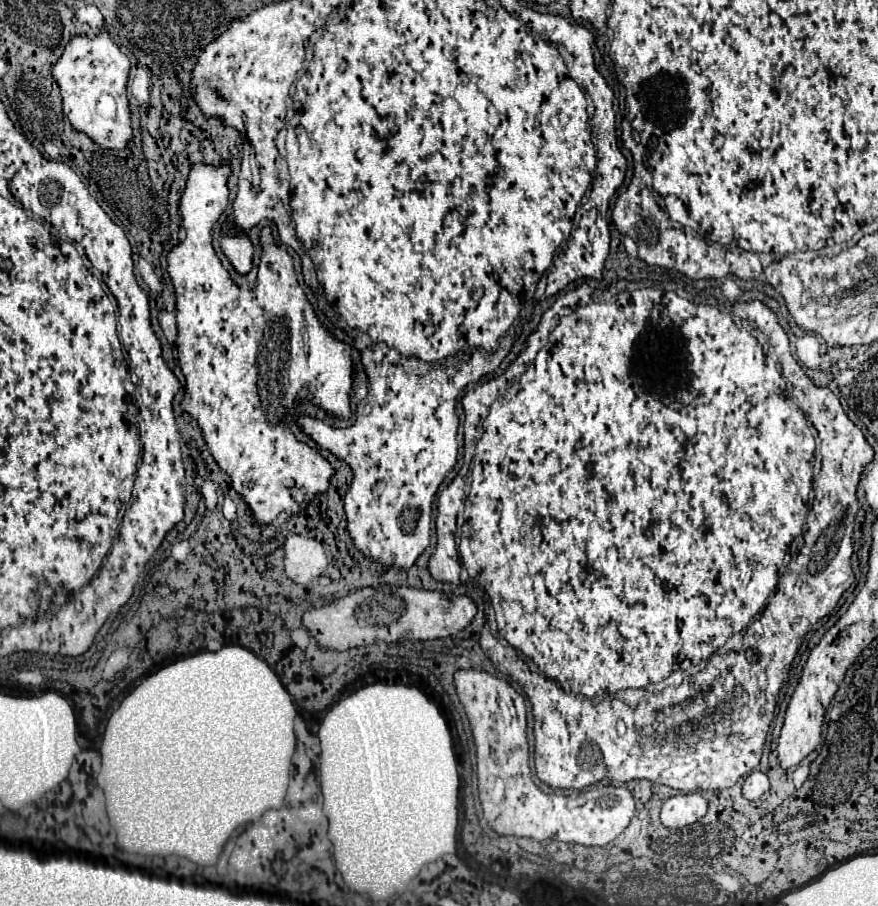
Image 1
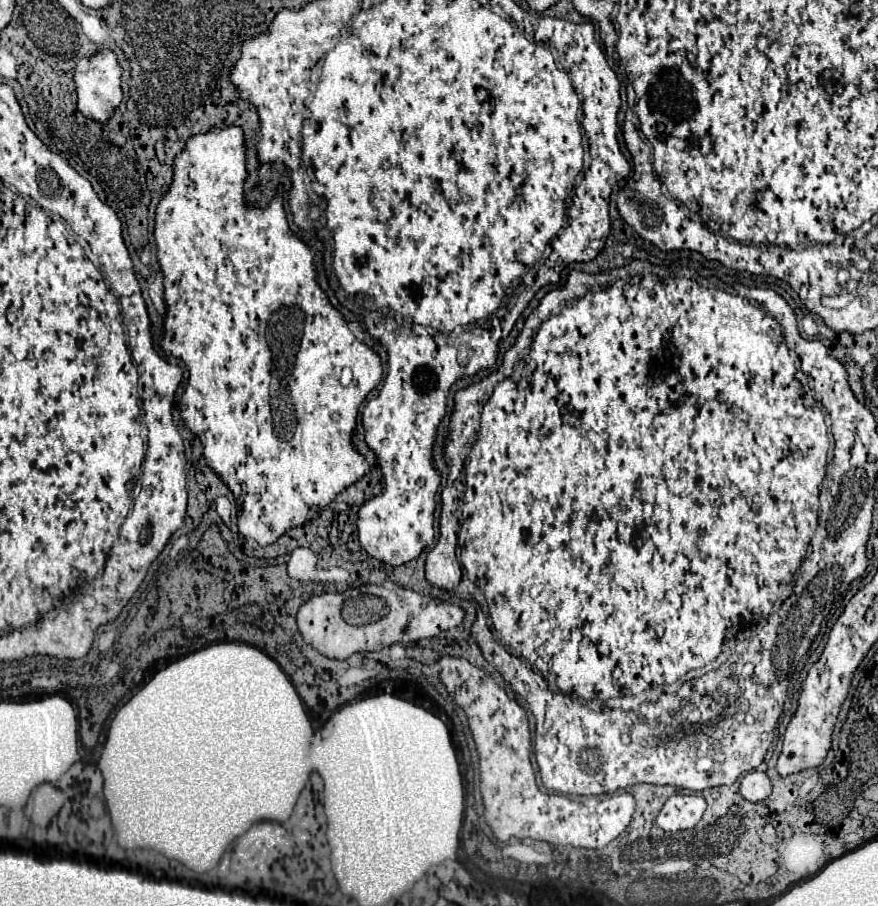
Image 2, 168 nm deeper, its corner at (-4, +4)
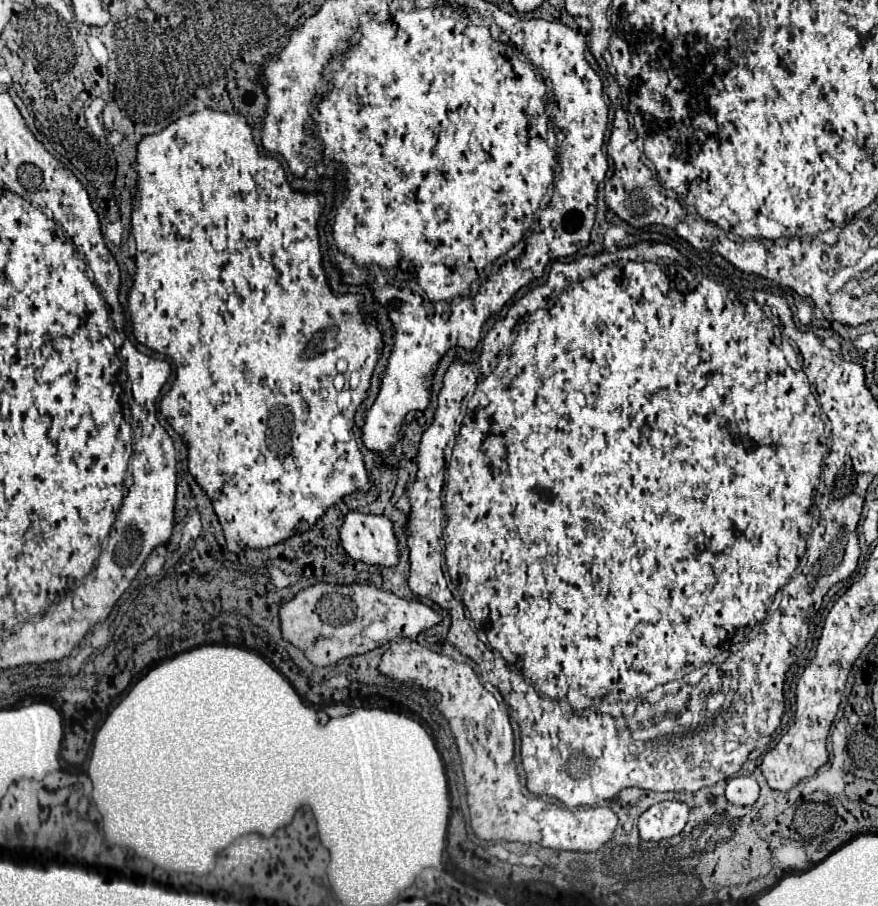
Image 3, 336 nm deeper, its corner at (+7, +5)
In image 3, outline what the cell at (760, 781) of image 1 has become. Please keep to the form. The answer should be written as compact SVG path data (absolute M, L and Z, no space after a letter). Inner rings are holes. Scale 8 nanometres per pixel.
M736 776L728 780L726 798L736 806L750 806L758 800L758 782L752 776Z

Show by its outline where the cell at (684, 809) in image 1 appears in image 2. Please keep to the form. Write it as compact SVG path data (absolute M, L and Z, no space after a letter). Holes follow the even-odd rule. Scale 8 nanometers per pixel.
M673 795L657 815L657 827L663 831L693 829L705 811L705 799L699 795Z

